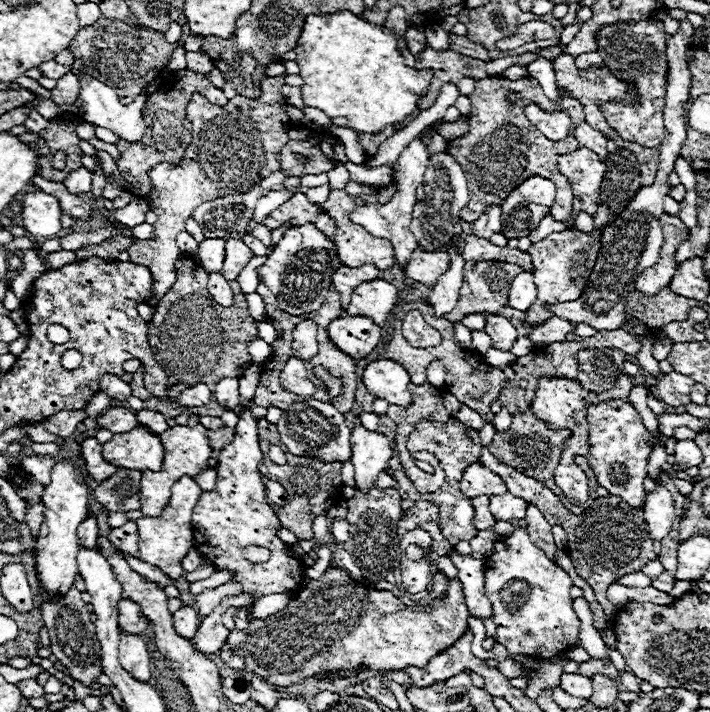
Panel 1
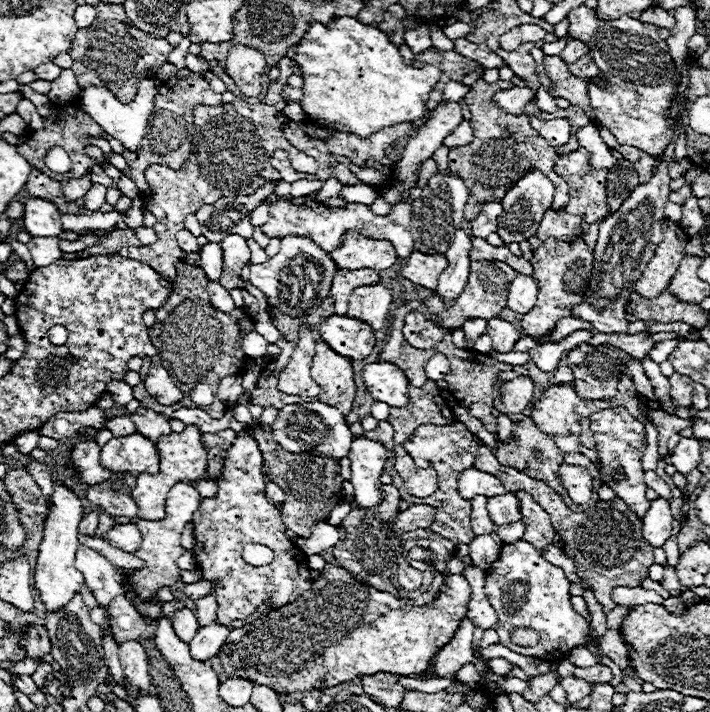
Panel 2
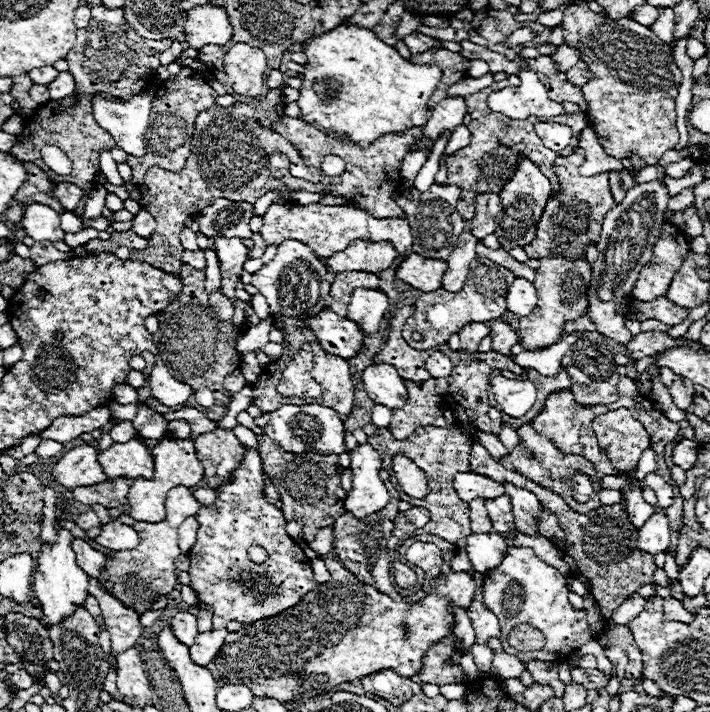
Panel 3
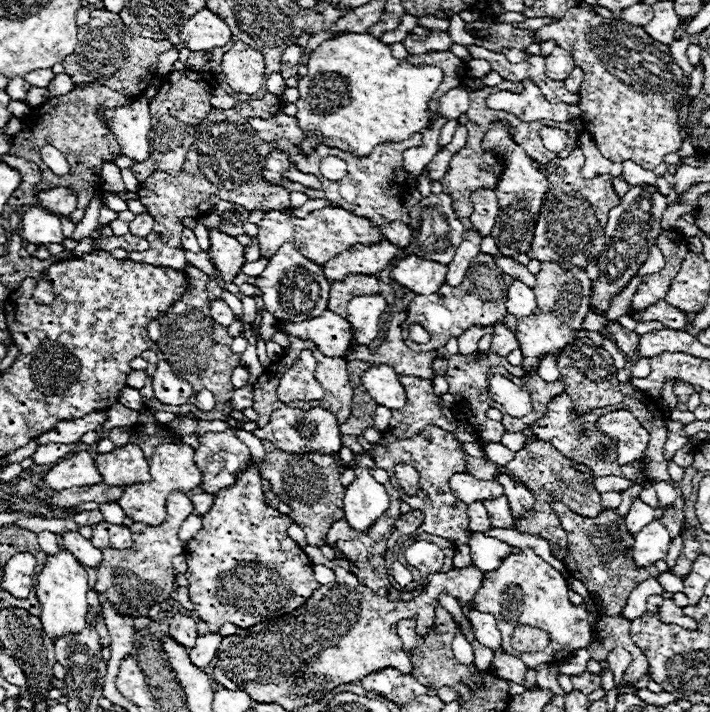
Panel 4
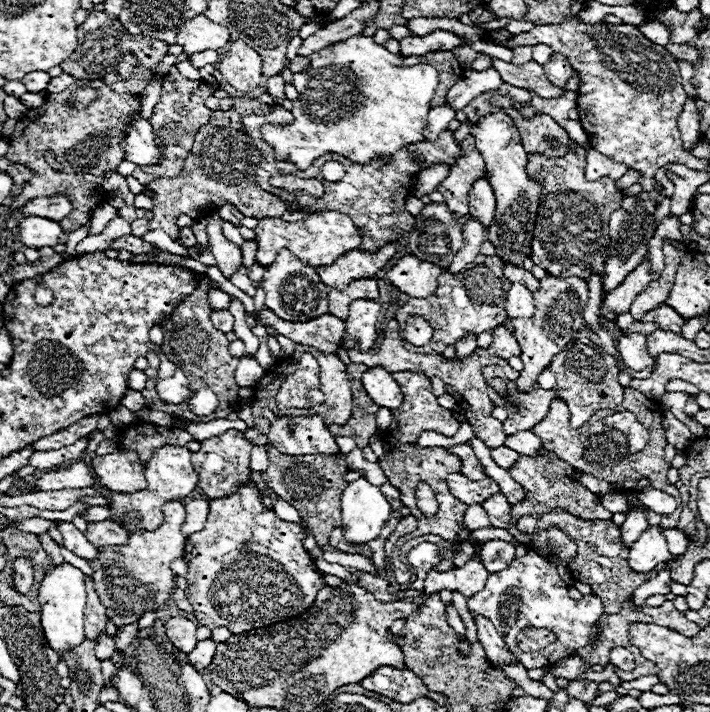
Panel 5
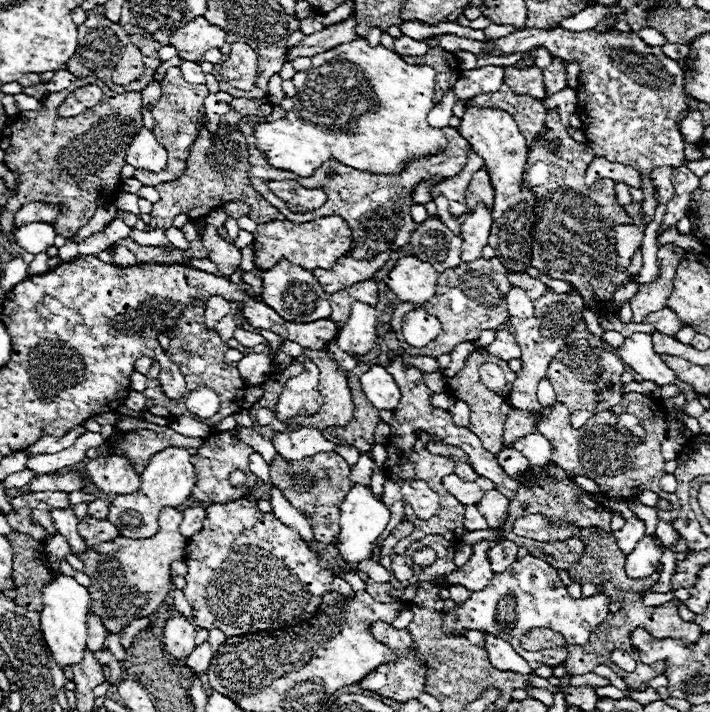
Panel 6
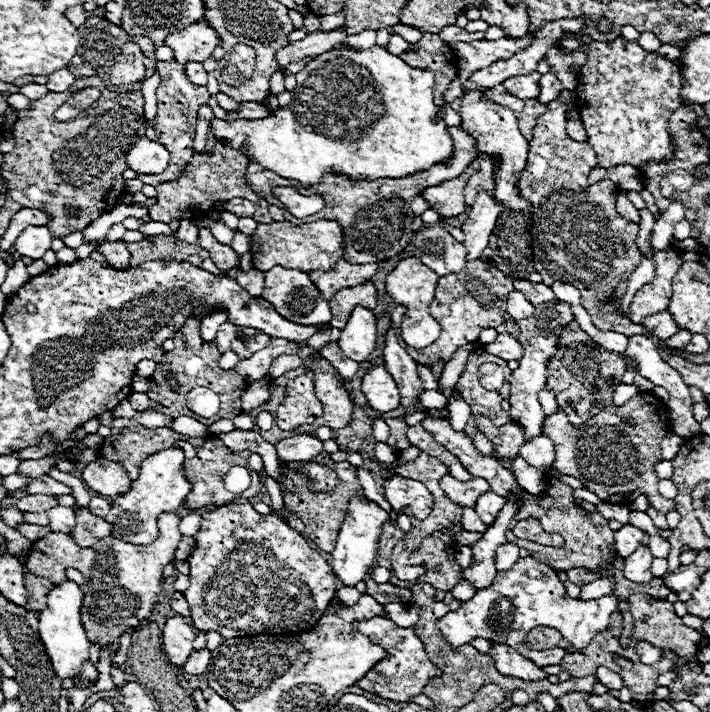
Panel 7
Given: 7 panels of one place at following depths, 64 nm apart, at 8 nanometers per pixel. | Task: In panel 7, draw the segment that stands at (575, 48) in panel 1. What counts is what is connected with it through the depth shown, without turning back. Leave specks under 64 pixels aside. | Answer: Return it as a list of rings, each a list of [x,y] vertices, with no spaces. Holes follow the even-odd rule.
[[[552,72],[544,74],[542,80],[540,80],[540,94],[538,94],[536,100],[546,106],[546,104],[550,104],[558,96],[560,90],[562,90],[562,82]]]

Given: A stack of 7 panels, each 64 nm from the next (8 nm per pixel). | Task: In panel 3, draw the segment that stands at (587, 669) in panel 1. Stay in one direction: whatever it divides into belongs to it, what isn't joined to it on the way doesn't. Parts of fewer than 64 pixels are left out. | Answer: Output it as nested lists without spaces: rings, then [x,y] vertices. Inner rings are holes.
[[[572,668],[572,682],[582,684],[588,690],[600,690],[608,684],[608,678],[600,670],[582,670],[582,668]]]

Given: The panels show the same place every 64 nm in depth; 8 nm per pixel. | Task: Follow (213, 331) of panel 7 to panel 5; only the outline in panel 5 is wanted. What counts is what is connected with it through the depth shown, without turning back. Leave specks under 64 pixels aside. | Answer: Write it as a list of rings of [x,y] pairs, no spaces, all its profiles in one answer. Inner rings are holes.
[[[210,290],[208,292],[208,304],[210,304],[210,308],[212,308],[212,312],[218,312],[218,310],[222,310],[222,308],[230,308],[230,296],[226,294],[226,292],[222,292],[222,290]]]

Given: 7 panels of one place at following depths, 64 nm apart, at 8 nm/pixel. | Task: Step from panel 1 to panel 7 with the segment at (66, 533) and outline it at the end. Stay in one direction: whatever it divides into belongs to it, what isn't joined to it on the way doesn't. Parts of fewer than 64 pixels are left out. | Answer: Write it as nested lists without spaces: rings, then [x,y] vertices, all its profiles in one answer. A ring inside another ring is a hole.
[[[74,582],[58,584],[50,590],[48,606],[40,612],[40,640],[48,652],[48,658],[52,662],[52,668],[60,680],[76,678],[80,674],[80,668],[84,660],[88,660],[88,648],[90,642],[86,638],[86,632],[80,622],[80,606],[82,606],[82,590]]]

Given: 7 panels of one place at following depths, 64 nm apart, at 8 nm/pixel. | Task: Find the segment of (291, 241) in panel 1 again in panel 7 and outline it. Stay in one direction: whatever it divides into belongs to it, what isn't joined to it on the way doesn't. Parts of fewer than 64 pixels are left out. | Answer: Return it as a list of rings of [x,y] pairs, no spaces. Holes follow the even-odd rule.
[[[272,268],[270,272],[264,272],[266,286],[262,298],[268,300],[280,316],[286,316],[286,320],[294,320],[296,324],[328,324],[332,314],[328,302],[322,298],[318,288],[308,280],[306,272],[300,270],[288,270],[288,268]]]

